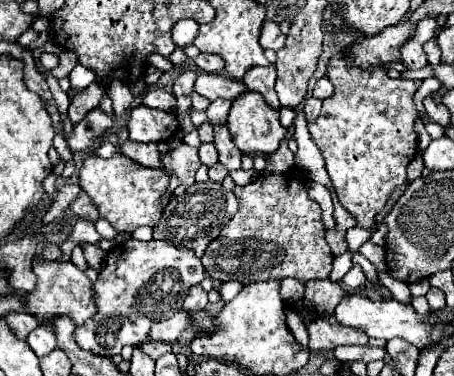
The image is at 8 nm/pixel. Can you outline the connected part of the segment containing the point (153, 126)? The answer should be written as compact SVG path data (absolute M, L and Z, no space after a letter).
M137 106L131 112L129 138L135 142L161 142L177 132L177 118L173 112L163 112L149 106Z

